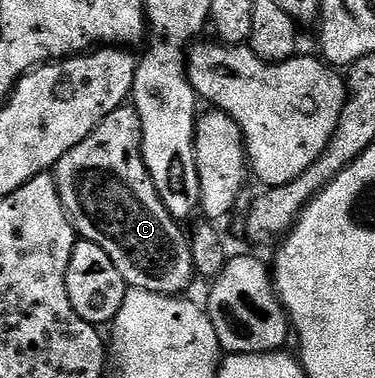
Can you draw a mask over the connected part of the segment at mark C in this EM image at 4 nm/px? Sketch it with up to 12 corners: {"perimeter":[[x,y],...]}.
{"perimeter":[[134,107],[56,162],[82,239],[130,287],[196,279],[191,241],[154,188]]}

